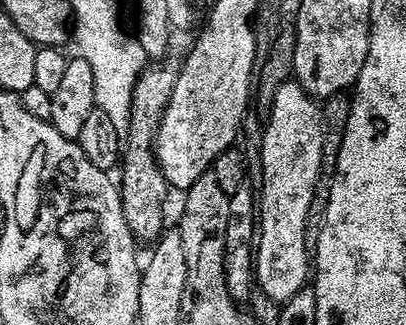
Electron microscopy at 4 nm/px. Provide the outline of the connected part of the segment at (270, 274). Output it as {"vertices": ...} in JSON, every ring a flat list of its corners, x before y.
{"vertices":[[290,80,275,92,264,126,255,282,274,304,280,304,295,296,295,292,307,284,311,274,311,255,307,248,303,248,303,228,307,224,307,208,311,208,311,196,321,163,325,116,318,99,312,98,296,80]]}

